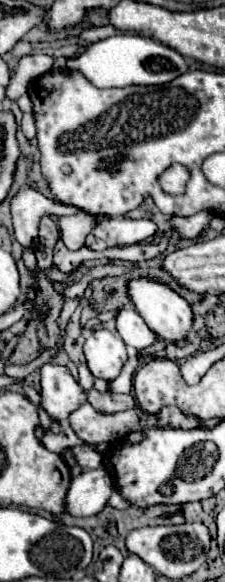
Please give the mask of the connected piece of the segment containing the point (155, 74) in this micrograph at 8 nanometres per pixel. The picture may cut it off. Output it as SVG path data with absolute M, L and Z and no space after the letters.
M119 34L93 42L79 58L57 58L53 70L79 70L97 88L125 88L131 84L157 86L157 84L173 82L177 76L189 70L189 64L177 50L159 44L157 40L145 36Z

